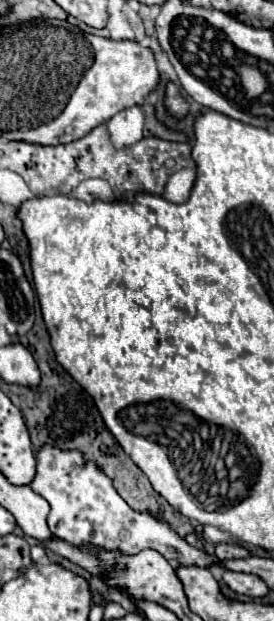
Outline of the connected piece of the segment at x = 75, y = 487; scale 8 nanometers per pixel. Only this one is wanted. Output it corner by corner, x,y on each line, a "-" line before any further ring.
45,445
45,449
37,453
37,475
31,483
31,489
41,493
41,497
45,497
51,505
49,529
53,529
53,535
71,545
93,541
93,545
121,549
123,553
155,549
167,561
177,561
179,565
197,565
205,569
219,565
217,557
187,545
187,541
181,539
165,521
129,509
129,505
125,505
125,501
113,489
109,477
105,477
97,465
85,461
81,453
61,453
61,449

